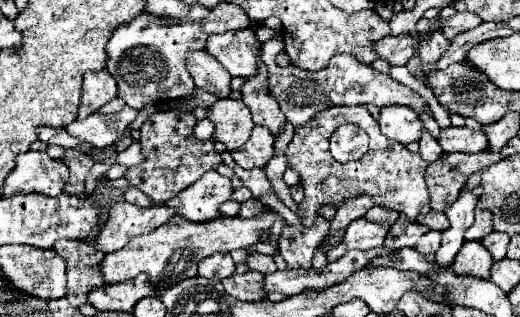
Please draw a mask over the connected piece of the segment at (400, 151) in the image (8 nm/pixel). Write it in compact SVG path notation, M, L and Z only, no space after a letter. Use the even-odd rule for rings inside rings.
M331 106L315 114L307 124L295 128L295 136L287 146L285 154L287 154L289 168L297 170L301 186L305 190L305 198L299 204L299 212L303 212L301 222L305 226L311 226L315 222L315 218L319 216L319 208L323 204L339 206L343 200L351 196L359 196L363 192L367 192L373 198L373 202L379 204L381 208L389 208L399 214L405 214L411 222L415 222L419 214L425 214L427 210L431 210L429 192L425 186L427 162L423 162L419 154L409 152L403 144L397 144L395 140L389 140L387 136L383 136L379 130L379 124L375 122L375 118L369 114L365 106L353 106L353 108ZM347 122L363 128L371 138L371 146L361 160L339 164L329 152L329 138L339 126Z

